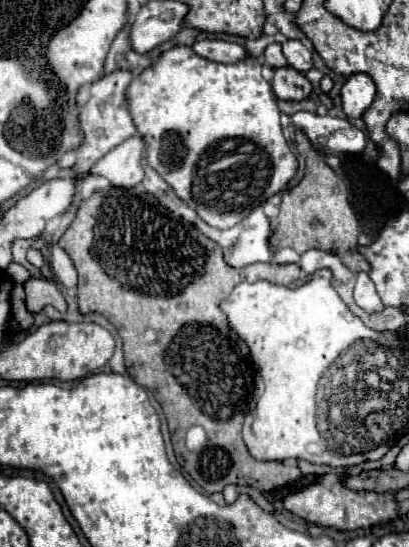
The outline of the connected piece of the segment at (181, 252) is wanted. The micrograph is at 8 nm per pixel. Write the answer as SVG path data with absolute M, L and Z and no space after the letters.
M108 188L108 190L102 190L102 192L94 192L88 200L80 202L78 210L76 210L76 218L74 222L68 226L68 230L62 234L62 238L58 240L58 246L62 246L62 250L72 258L72 262L76 264L78 268L78 306L80 306L80 312L86 314L86 312L100 312L104 314L112 326L118 330L118 334L122 336L122 342L124 342L124 362L126 362L126 370L128 370L128 376L134 378L136 384L148 388L154 392L156 400L160 402L168 422L170 422L170 432L178 434L182 428L188 428L192 424L200 424L202 428L208 428L206 432L210 434L210 444L204 446L202 452L190 452L186 450L184 446L176 448L176 456L178 456L178 462L180 466L194 478L194 482L204 488L208 494L214 494L214 492L222 492L222 488L226 484L240 484L240 486L254 486L258 490L272 490L272 488L278 488L278 486L284 486L284 484L290 484L294 482L298 476L300 476L300 470L298 468L292 468L288 464L282 464L282 462L258 462L254 460L244 442L242 442L242 436L240 436L240 430L242 430L242 422L244 422L244 416L250 408L250 402L252 402L252 390L254 390L254 374L256 374L256 368L250 360L250 350L246 346L246 342L242 342L238 338L238 334L230 328L228 324L228 318L224 314L224 310L220 308L222 300L232 292L232 288L242 282L242 280L248 280L248 282L256 282L256 280L266 280L266 282L274 282L274 284L280 284L280 286L290 286L292 282L296 282L300 278L300 266L298 264L250 264L250 266L244 266L244 268L230 268L224 258L222 258L222 248L212 242L210 238L206 238L196 226L192 226L190 222L182 220L182 218L176 218L172 216L166 208L162 208L160 204L156 204L146 192L138 192L136 188L130 188L130 190L122 190L122 188Z

